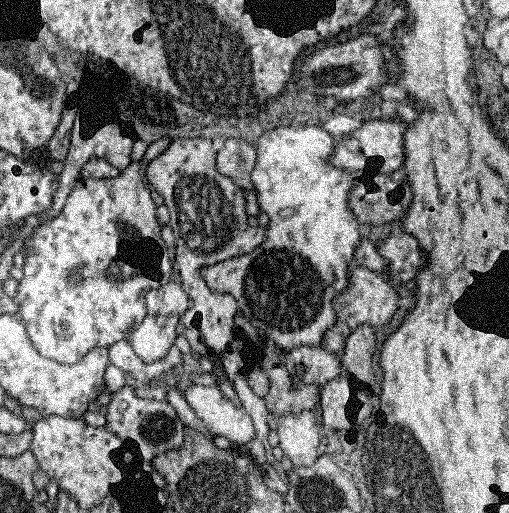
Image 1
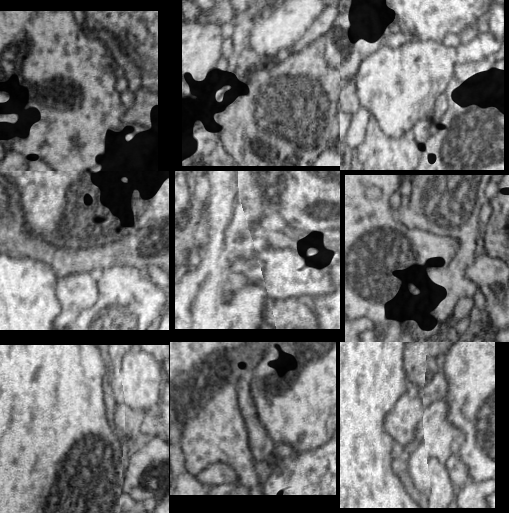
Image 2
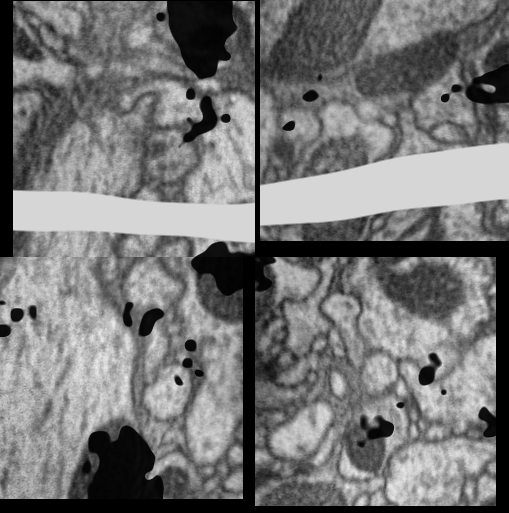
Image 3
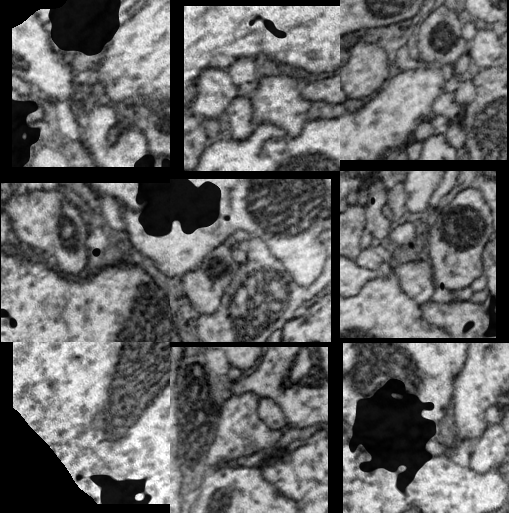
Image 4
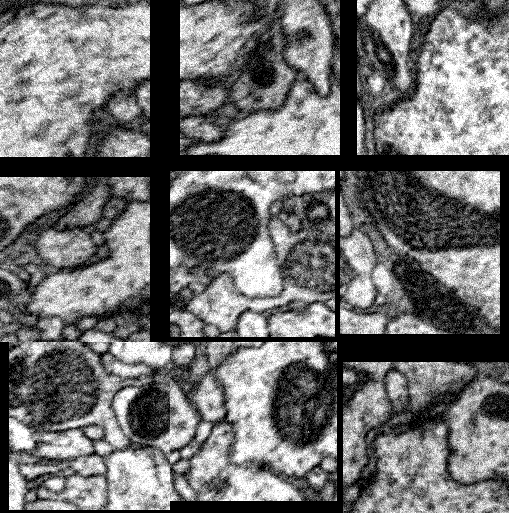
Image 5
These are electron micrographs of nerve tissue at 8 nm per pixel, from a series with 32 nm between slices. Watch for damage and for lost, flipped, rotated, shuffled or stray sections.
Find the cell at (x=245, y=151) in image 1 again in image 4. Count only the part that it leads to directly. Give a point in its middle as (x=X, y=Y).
(x=203, y=286)

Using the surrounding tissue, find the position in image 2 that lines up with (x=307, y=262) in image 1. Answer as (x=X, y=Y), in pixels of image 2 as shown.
(x=358, y=241)

